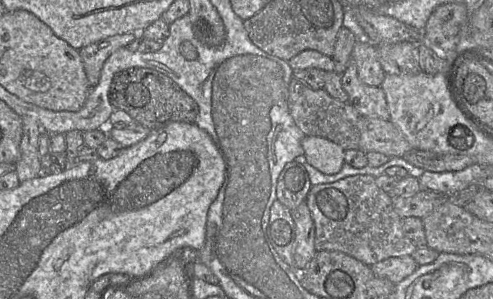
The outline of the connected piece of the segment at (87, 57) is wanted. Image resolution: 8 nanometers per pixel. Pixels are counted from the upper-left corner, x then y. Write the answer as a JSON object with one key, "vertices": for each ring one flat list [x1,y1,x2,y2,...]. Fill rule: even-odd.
{"vertices":[[138,33,114,35,79,50,90,88,99,82,107,58,119,48,127,47,138,35]]}

